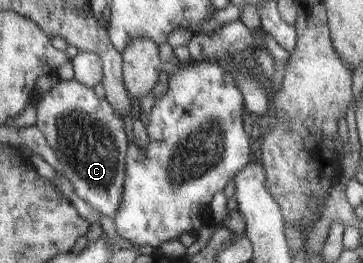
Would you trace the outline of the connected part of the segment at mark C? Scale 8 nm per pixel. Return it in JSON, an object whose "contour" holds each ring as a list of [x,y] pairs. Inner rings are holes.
{"contour":[[[76,79],[60,80],[36,100],[37,121],[34,124],[43,133],[49,145],[61,161],[65,177],[71,180],[75,193],[84,199],[99,214],[115,218],[121,204],[126,176],[126,155],[129,139],[123,124],[123,117],[107,97],[99,98],[93,88]]]}

